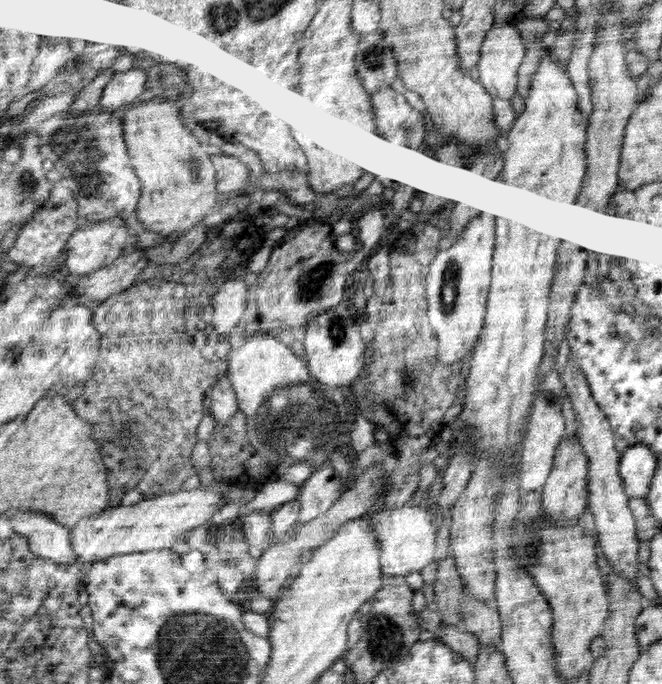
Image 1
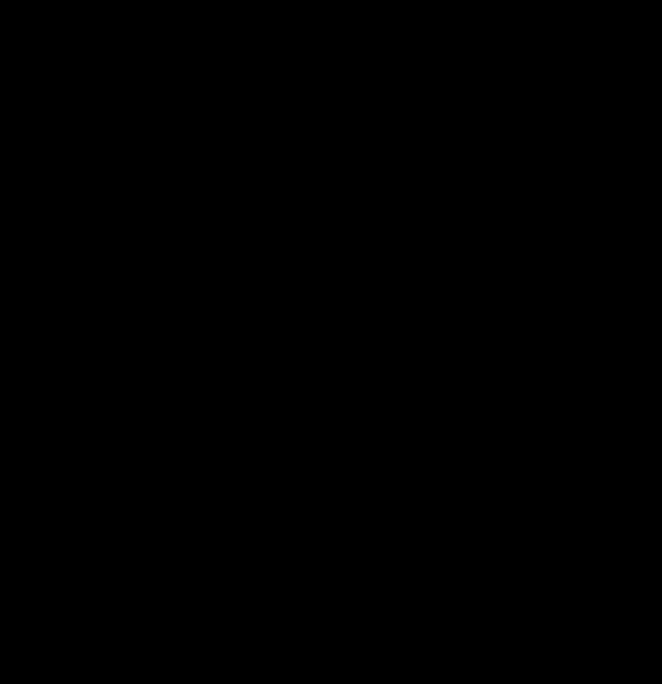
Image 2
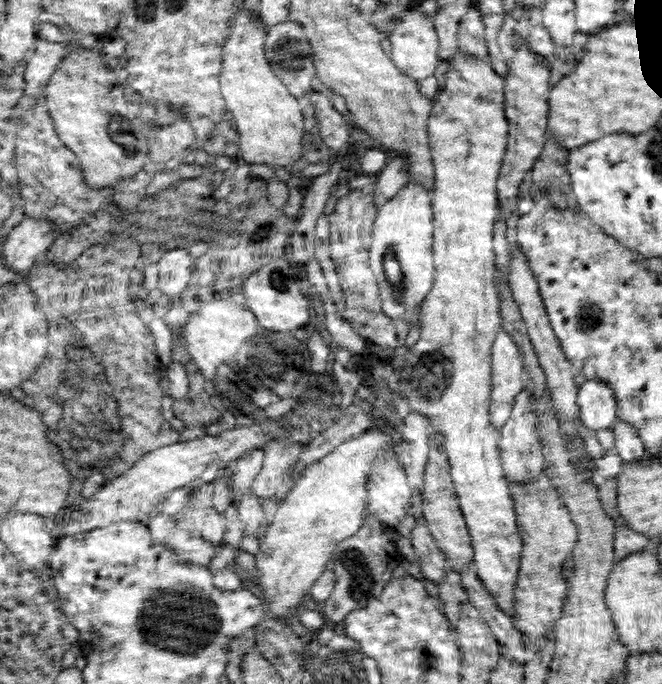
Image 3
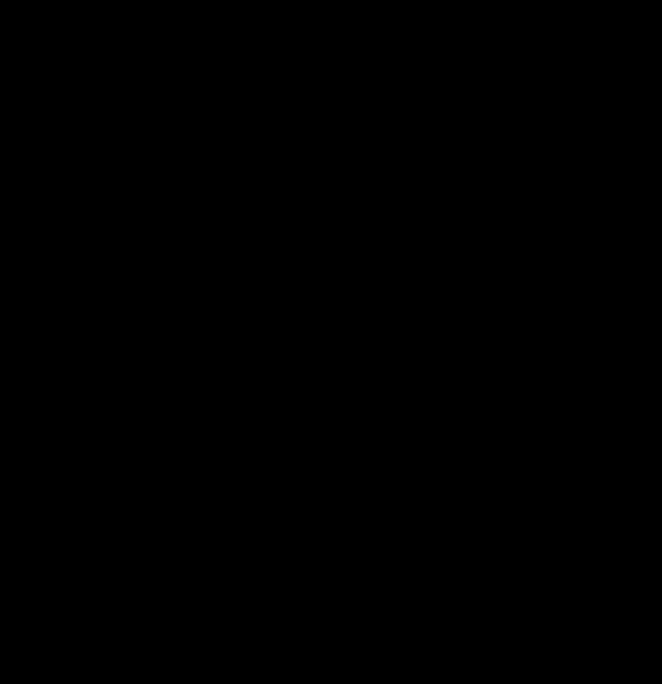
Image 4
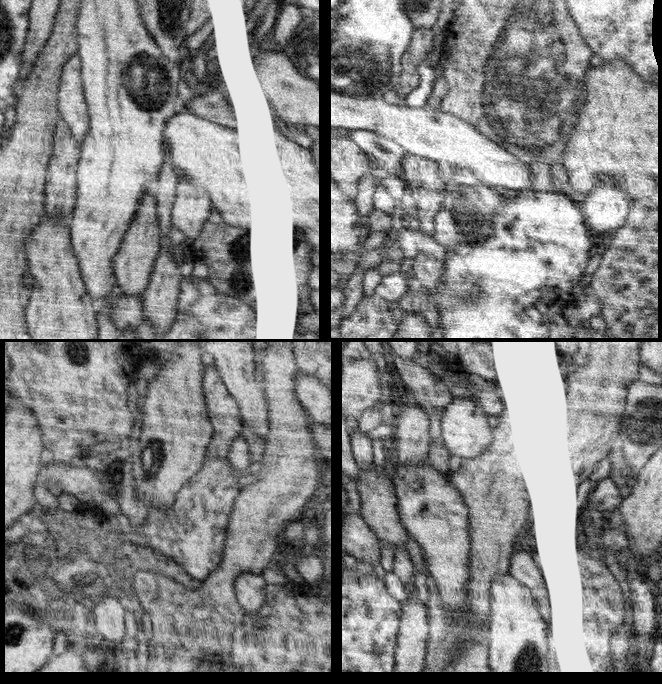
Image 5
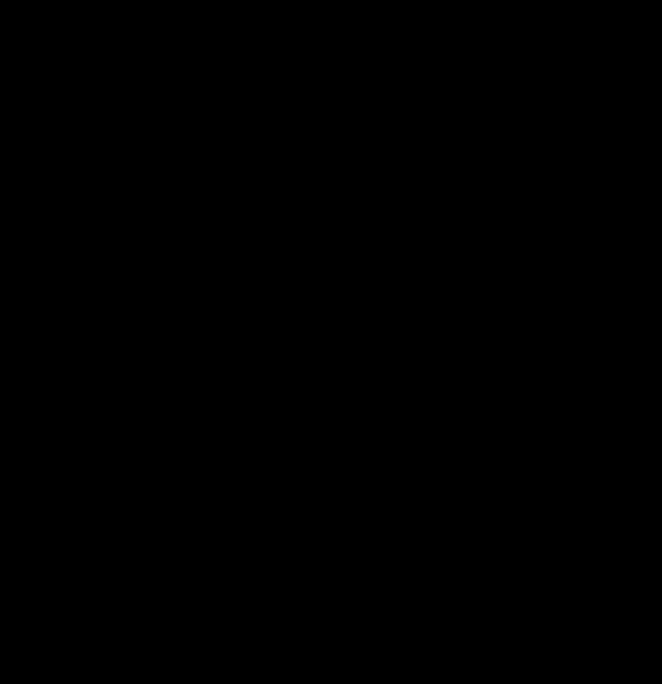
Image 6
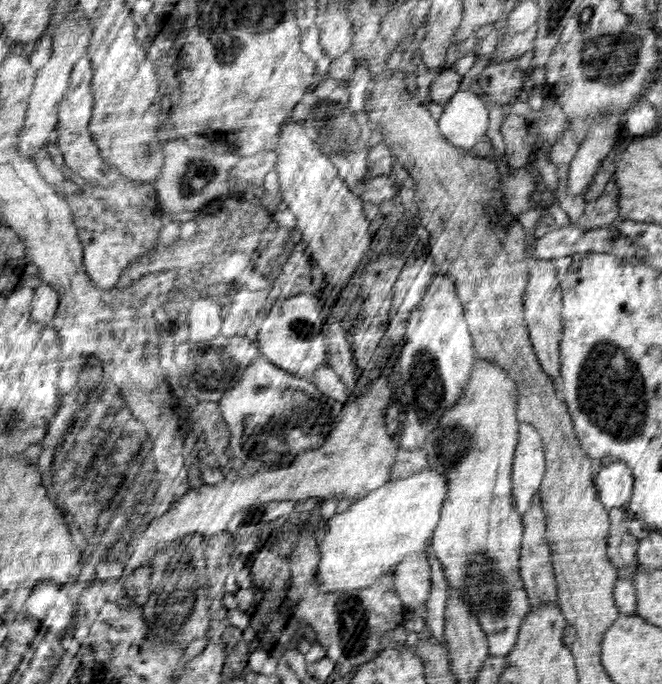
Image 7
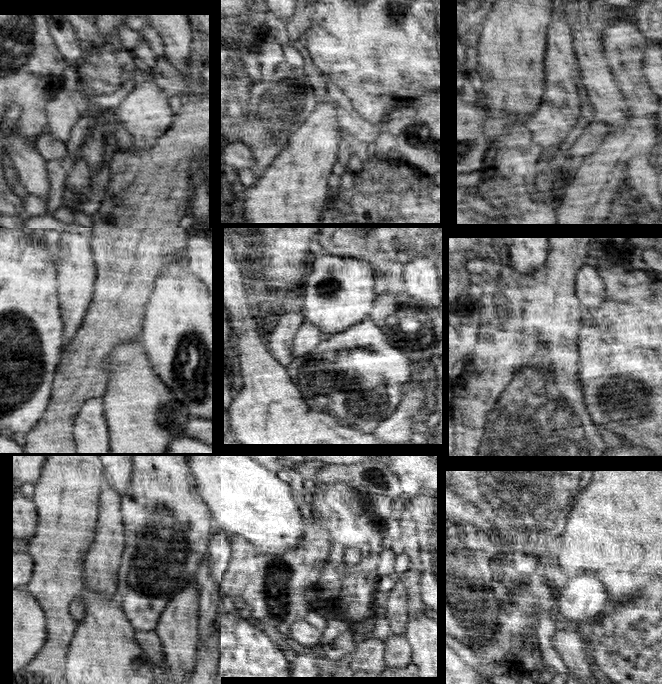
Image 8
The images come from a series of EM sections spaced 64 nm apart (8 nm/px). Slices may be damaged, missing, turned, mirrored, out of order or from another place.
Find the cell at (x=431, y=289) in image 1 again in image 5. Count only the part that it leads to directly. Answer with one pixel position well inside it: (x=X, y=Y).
(x=518, y=638)

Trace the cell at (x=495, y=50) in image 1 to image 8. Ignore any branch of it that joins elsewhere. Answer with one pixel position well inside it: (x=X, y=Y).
(x=147, y=114)

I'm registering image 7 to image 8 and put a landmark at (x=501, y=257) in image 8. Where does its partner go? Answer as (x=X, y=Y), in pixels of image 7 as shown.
(x=132, y=277)

